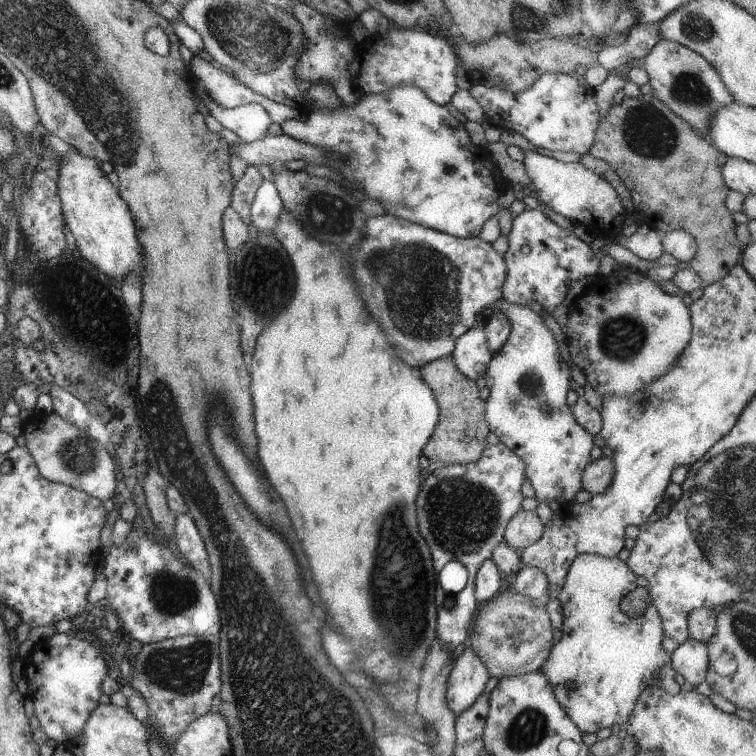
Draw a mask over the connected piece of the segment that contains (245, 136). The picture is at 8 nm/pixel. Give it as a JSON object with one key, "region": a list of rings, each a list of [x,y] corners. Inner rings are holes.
{"region":[[[202,97],[209,114],[221,124],[225,133],[249,142],[266,136],[267,126],[271,123],[266,110],[257,103],[247,103],[225,109],[207,97]]]}

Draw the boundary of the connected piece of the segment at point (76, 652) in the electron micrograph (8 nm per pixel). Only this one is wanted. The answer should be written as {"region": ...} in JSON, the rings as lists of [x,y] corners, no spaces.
{"region":[[[56,633],[47,641],[32,646],[31,654],[25,658],[23,676],[25,676],[27,688],[29,688],[29,698],[33,700],[35,716],[37,716],[44,734],[56,741],[57,744],[62,745],[63,742],[71,739],[81,730],[91,710],[99,705],[97,700],[102,695],[100,683],[106,676],[106,669],[99,651],[90,646],[85,640]]]}

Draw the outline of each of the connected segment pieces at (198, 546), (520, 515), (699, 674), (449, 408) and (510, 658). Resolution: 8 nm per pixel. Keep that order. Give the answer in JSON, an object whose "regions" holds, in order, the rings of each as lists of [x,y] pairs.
{"regions":[[[[185,513],[175,515],[172,534],[175,535],[175,544],[185,556],[187,563],[203,574],[209,574],[209,564],[207,564],[207,554],[203,548],[203,542],[197,534],[197,528],[193,520]]],[[[519,508],[505,528],[503,540],[509,547],[519,551],[539,540],[543,528],[535,512]]],[[[685,640],[670,654],[671,666],[675,673],[695,687],[704,680],[708,668],[708,653],[705,643]]],[[[451,355],[430,360],[419,368],[423,382],[431,388],[438,407],[438,420],[429,440],[424,445],[423,456],[431,463],[468,464],[482,456],[485,449],[488,427],[484,420],[484,402],[479,398],[475,380],[463,376],[453,364]]],[[[502,589],[490,600],[483,603],[477,610],[475,622],[469,632],[469,648],[479,658],[487,670],[488,676],[496,679],[523,675],[531,671],[538,671],[540,664],[546,660],[551,648],[554,646],[552,627],[546,612],[546,606],[541,599],[531,599]]]]}

